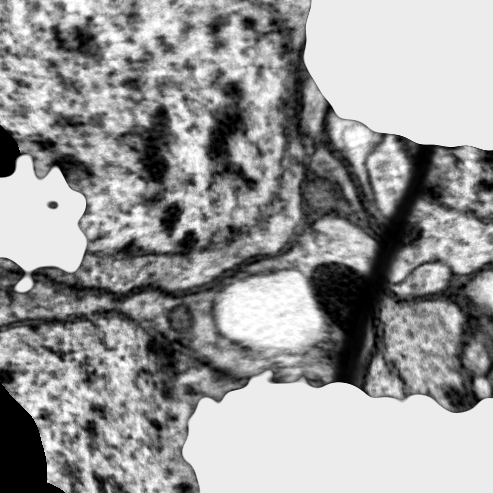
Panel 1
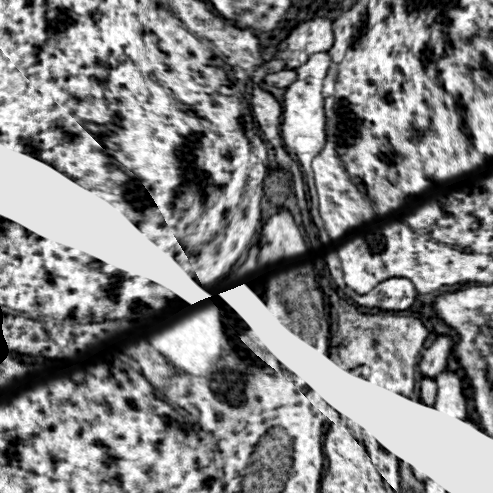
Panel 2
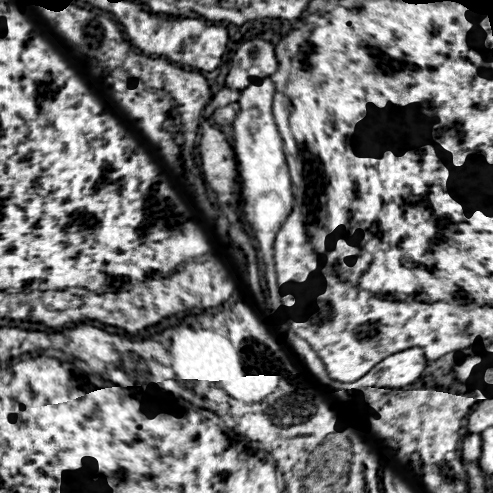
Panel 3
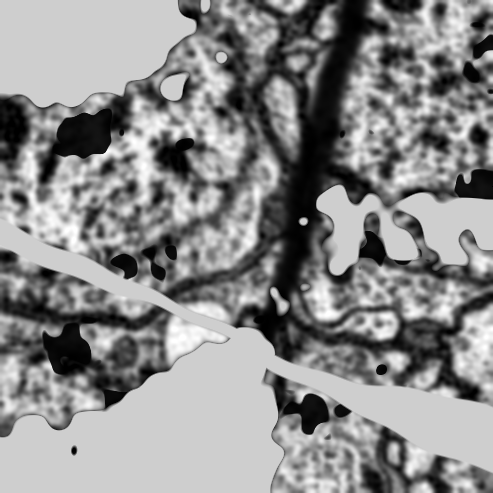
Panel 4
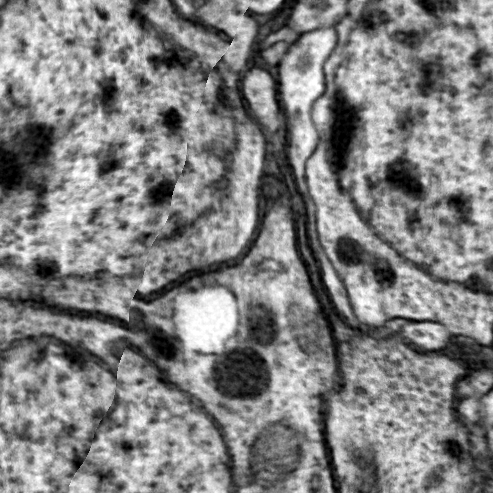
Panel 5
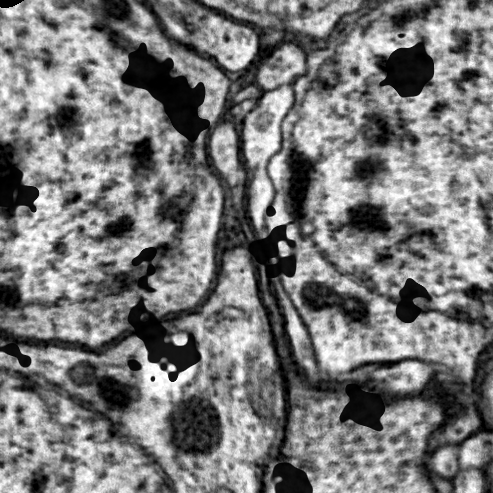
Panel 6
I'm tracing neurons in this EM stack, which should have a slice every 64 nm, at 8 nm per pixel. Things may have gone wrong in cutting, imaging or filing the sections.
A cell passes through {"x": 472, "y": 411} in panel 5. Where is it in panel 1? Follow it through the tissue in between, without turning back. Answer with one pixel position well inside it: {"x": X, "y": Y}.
{"x": 482, "y": 389}

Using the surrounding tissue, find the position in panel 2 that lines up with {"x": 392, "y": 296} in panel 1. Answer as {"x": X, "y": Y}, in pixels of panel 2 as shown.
{"x": 356, "y": 308}

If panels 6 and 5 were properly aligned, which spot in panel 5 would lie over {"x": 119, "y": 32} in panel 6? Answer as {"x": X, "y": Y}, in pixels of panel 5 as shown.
{"x": 145, "y": 16}

